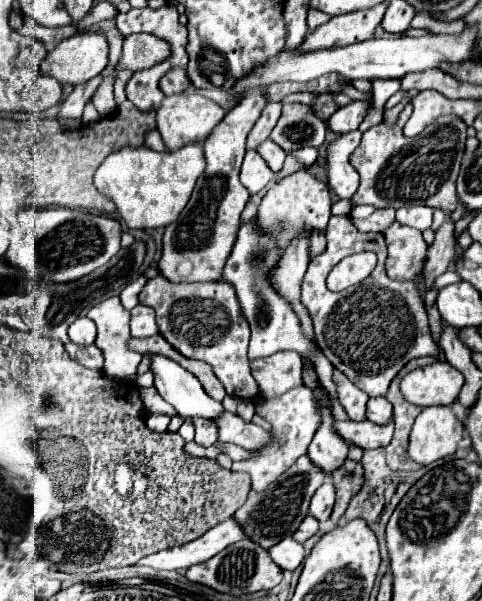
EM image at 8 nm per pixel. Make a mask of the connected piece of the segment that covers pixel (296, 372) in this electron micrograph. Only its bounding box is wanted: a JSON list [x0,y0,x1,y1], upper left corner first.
[250,351,302,397]

